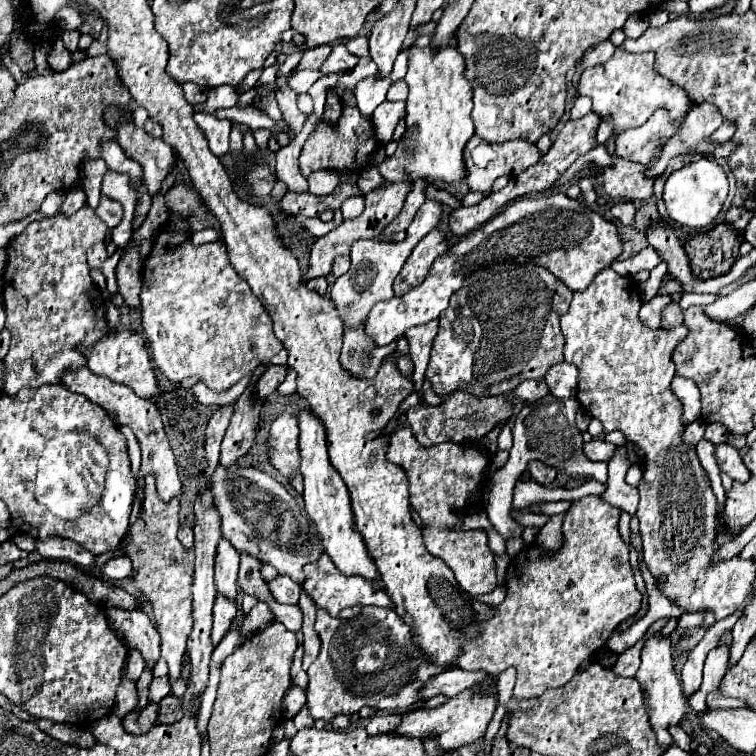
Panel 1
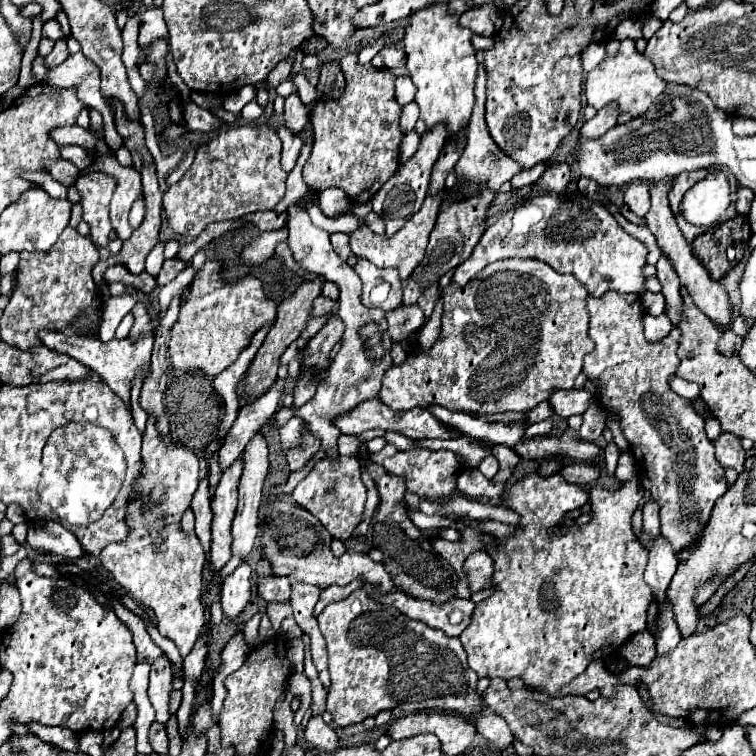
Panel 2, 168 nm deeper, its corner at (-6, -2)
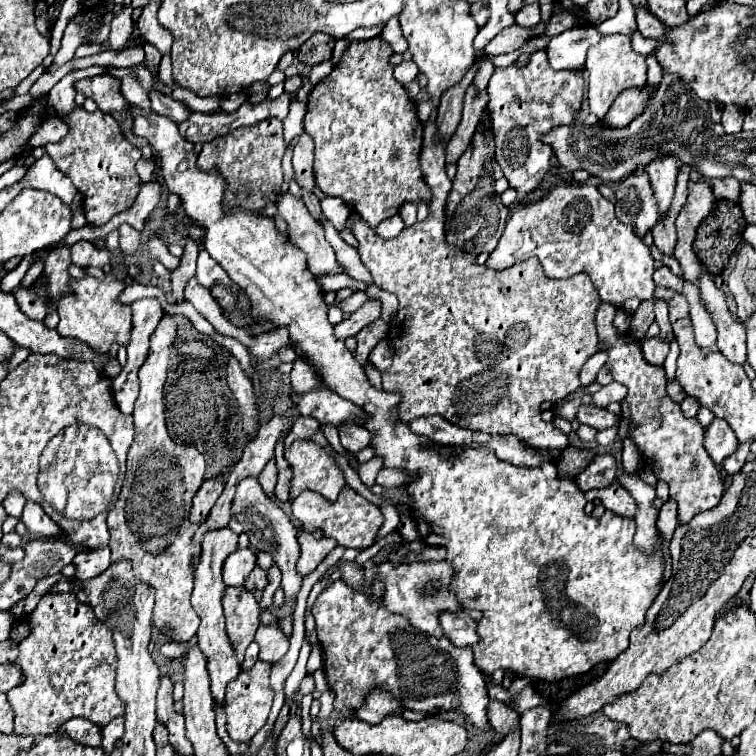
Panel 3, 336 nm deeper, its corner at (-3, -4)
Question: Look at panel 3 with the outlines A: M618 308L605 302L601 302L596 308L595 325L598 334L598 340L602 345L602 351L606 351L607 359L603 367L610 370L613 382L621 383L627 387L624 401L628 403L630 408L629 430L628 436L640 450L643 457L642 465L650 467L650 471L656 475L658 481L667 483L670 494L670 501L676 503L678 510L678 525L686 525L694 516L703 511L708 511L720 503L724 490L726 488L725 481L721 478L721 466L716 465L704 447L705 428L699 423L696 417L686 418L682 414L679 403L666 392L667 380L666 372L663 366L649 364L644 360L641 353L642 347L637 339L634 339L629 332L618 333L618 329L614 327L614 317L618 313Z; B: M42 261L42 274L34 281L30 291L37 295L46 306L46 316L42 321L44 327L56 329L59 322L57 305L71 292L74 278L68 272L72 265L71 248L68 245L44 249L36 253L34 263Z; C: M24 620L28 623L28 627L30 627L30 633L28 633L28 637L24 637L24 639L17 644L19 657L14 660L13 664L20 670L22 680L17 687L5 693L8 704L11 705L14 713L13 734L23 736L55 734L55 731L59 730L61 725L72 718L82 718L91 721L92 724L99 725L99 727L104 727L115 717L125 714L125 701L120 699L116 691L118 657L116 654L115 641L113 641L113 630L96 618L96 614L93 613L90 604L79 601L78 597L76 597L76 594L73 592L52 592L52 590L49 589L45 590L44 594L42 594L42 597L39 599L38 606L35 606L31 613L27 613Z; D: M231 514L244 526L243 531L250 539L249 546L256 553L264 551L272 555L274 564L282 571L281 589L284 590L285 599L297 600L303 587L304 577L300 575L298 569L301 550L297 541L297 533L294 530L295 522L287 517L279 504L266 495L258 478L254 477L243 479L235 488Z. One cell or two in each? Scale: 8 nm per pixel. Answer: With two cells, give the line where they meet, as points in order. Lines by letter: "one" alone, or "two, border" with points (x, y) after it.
A: one
B: one
C: one
D: one

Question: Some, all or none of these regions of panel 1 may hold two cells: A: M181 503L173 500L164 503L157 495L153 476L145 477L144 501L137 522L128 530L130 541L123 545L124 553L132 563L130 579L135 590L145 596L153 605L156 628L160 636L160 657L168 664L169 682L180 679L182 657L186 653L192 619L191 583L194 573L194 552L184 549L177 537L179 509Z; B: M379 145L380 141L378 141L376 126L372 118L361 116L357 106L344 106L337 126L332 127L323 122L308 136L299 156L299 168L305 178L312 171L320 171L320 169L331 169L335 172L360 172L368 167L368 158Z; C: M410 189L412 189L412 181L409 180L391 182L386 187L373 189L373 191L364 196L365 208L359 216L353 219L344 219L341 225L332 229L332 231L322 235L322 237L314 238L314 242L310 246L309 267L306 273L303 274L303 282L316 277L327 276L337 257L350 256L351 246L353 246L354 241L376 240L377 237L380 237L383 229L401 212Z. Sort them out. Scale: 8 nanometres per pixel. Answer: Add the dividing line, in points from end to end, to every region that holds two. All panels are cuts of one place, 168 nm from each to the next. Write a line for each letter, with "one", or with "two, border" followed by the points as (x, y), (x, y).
A: one
B: one
C: one

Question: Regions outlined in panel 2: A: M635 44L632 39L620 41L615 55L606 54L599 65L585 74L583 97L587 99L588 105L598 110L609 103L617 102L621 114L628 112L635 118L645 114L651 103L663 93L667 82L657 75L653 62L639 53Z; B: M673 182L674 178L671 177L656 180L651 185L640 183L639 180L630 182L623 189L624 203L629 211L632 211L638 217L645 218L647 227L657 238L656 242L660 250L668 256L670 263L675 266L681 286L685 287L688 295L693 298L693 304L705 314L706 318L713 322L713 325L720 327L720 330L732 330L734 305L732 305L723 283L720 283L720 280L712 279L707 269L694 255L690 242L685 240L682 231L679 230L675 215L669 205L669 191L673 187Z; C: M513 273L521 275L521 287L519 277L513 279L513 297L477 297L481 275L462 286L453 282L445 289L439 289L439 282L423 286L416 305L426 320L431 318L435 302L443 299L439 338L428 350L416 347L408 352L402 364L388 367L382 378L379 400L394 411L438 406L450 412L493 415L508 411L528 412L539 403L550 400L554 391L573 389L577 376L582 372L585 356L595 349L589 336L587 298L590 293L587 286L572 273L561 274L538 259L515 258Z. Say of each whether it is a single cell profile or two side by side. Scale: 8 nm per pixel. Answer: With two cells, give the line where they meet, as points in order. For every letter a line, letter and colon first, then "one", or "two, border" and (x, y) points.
A: one
B: two, border (649, 185), (649, 207), (644, 215), (645, 217)
C: one

